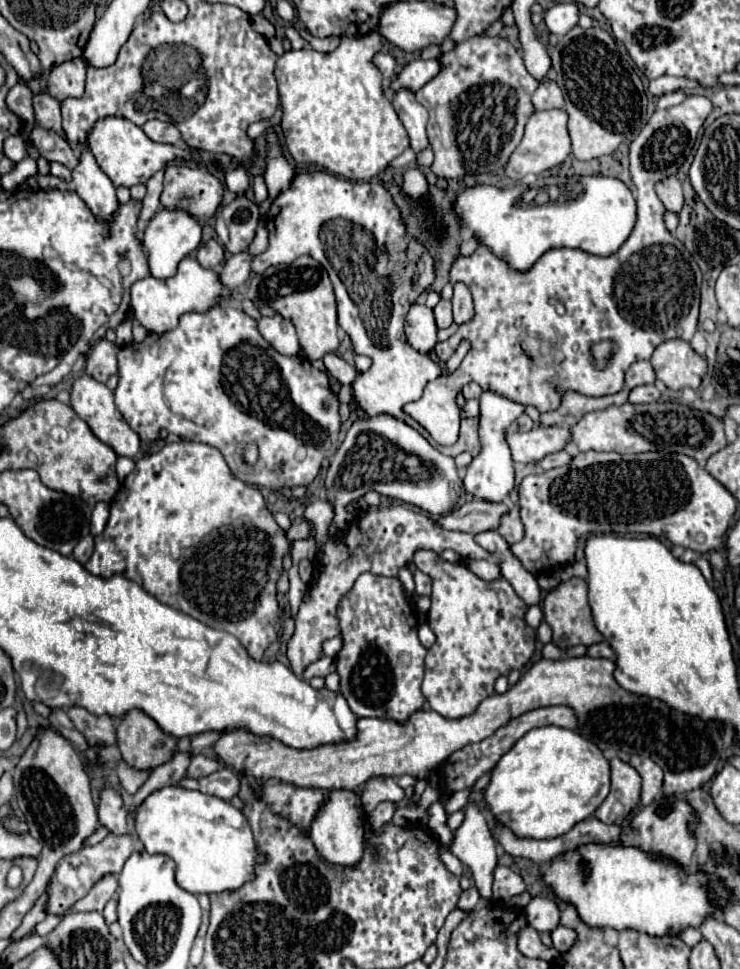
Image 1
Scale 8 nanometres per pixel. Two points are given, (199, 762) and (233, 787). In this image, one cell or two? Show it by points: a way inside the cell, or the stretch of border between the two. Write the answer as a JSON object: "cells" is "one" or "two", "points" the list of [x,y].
{"cells":"two","points":[[186,776],[189,776],[193,779],[205,778],[207,775],[213,774],[215,773],[215,771],[218,771],[221,767]]}

